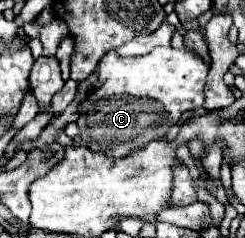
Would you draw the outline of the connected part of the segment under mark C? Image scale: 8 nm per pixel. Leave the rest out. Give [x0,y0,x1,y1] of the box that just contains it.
[78,47,210,159]

